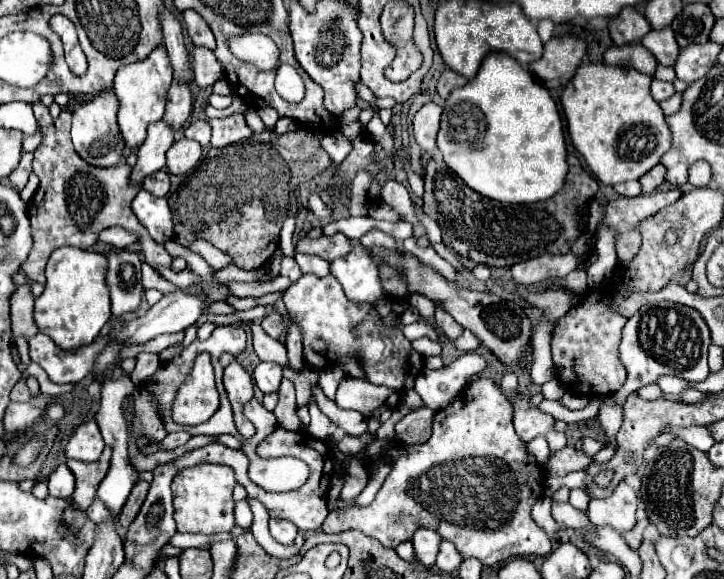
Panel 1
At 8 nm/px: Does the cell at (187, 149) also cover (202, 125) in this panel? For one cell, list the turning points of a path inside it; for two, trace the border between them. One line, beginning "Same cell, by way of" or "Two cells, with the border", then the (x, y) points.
Two cells, with the border (181, 135), (183, 137), (195, 140), (203, 146)

